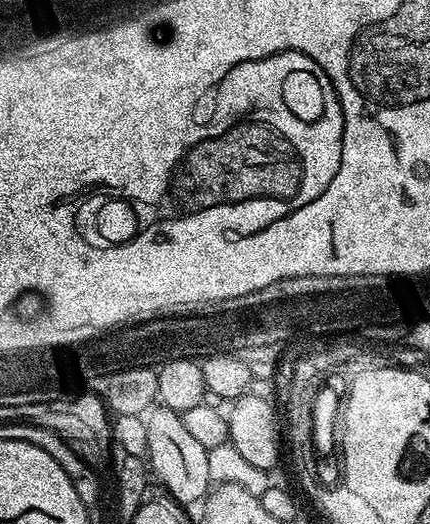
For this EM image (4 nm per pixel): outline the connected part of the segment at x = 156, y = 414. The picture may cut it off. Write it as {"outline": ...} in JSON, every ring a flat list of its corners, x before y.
{"outline":[[154,407,145,414,145,418,148,427,146,457,153,476,154,473,158,476,159,483,175,497,173,500,179,506,190,505,198,500,201,502,212,485,208,475,208,450,194,436,188,435,182,422,182,414]]}

